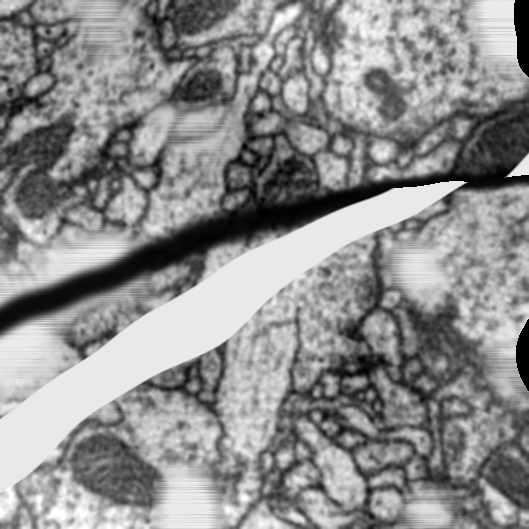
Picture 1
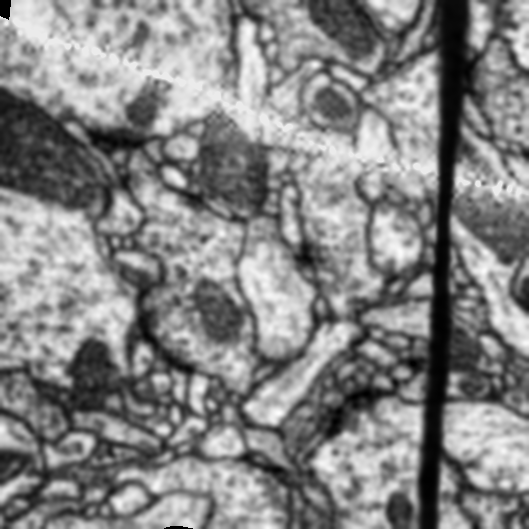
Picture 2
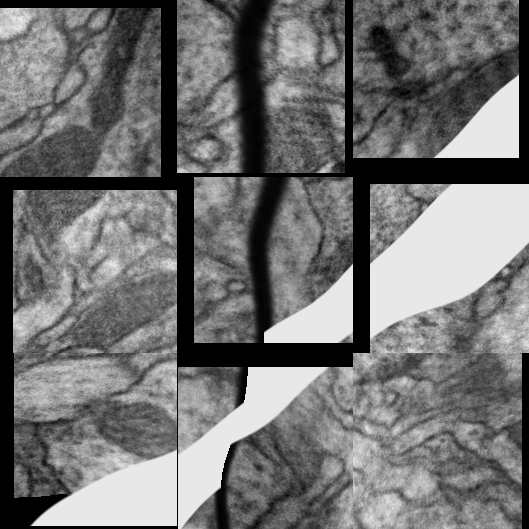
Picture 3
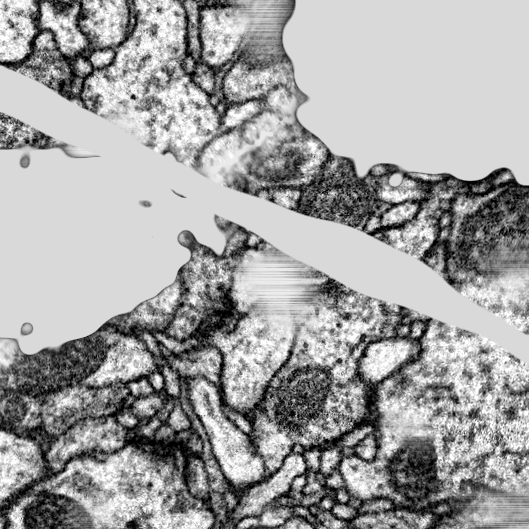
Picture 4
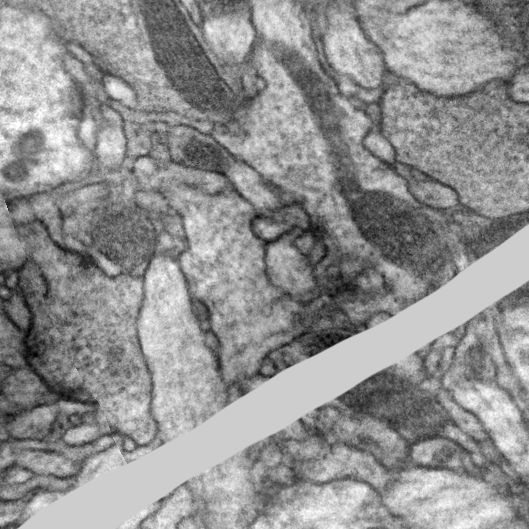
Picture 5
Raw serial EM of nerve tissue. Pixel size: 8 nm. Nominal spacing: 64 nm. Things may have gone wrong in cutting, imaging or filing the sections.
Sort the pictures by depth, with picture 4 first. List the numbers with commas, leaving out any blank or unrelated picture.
4, 2, 3, 5, 1

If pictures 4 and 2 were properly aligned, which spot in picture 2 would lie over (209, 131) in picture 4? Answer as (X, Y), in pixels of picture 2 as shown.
(384, 102)

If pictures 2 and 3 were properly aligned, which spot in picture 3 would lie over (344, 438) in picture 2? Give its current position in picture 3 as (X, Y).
(246, 451)

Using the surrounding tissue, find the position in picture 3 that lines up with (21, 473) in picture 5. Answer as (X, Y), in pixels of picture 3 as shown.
(434, 440)

